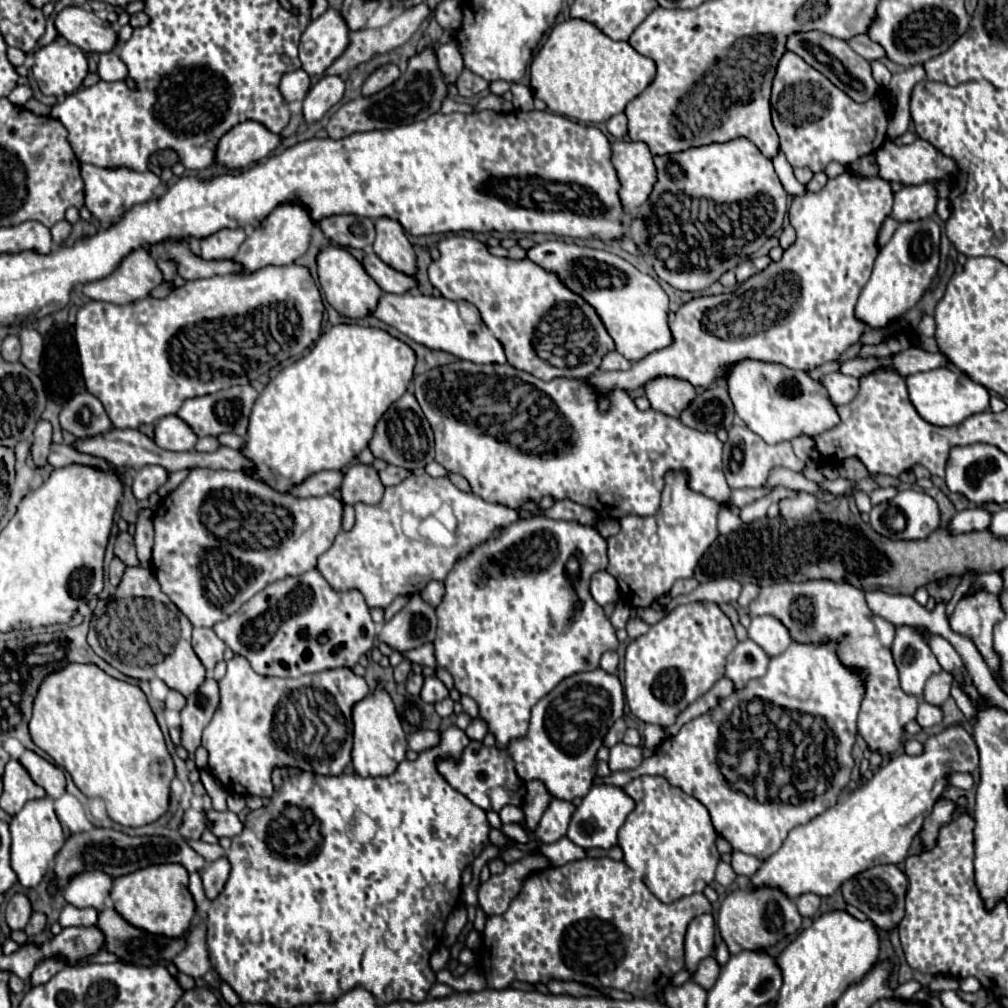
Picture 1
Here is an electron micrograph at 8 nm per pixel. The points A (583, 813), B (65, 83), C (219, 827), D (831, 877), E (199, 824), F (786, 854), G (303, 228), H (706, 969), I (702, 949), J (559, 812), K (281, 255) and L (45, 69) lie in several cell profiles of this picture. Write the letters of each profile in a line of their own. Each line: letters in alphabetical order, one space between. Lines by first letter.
A
B L
C
D F
E
G K
H
I
J

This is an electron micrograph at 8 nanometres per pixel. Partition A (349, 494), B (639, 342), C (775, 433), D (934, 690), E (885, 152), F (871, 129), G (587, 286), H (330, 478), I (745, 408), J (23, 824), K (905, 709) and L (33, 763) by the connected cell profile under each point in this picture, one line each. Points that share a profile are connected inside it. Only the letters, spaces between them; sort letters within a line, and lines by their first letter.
A
B G
C I
D
E
F
H
J
K
L

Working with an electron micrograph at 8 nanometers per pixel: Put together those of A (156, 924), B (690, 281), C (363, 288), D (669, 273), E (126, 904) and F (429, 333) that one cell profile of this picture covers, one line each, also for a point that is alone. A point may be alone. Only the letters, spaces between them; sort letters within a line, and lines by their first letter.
A E
B D
C
F

